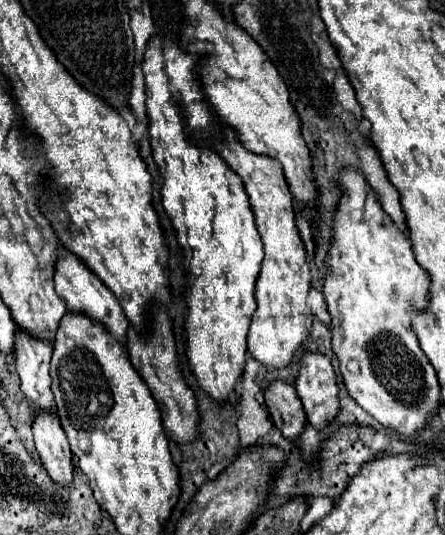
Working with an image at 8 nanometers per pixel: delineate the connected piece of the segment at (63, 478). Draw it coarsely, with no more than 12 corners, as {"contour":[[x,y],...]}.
{"contour":[[35,416],[39,458],[59,488],[73,454],[57,416]]}

